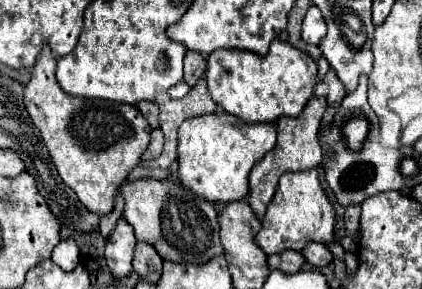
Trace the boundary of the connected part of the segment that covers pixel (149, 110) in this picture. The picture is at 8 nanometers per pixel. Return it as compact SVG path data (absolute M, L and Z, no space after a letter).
M138 104L138 110L144 114L144 118L150 122L152 128L160 128L160 120L158 120L158 104Z

